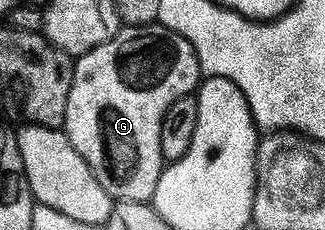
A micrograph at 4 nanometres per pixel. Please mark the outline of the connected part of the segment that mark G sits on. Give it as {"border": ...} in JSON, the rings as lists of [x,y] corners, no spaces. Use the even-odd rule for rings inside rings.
{"border":[[[157,22],[145,24],[144,26],[140,26],[137,30],[130,30],[127,31],[127,33],[127,36],[125,36],[125,34],[115,36],[114,39],[104,42],[92,50],[88,50],[82,56],[74,60],[72,90],[68,90],[68,110],[66,111],[64,131],[66,137],[72,142],[72,146],[76,146],[80,158],[84,158],[84,162],[88,162],[92,174],[96,174],[96,182],[100,182],[100,186],[104,186],[104,190],[108,190],[108,194],[115,201],[131,200],[132,202],[145,204],[153,201],[156,182],[160,178],[164,167],[164,161],[160,154],[160,122],[164,118],[168,106],[172,106],[172,102],[176,102],[176,98],[191,95],[191,93],[197,89],[200,83],[200,69],[198,59],[190,43],[180,34],[168,30],[163,24]]]}

